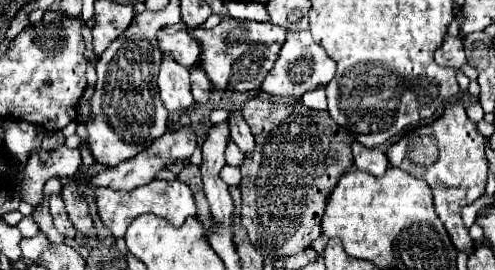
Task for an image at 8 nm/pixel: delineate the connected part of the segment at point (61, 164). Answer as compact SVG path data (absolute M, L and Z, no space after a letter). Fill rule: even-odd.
M59 147L53 153L35 151L25 167L25 179L21 181L21 197L33 207L43 199L43 185L59 175L75 175L81 169L79 149Z

